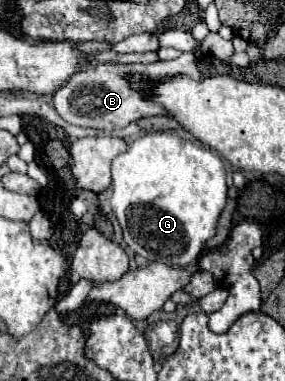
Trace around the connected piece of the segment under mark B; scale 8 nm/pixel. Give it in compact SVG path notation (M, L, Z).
M183 53L181 57L177 57L175 61L157 61L157 63L149 63L149 65L119 65L119 63L99 63L93 69L75 73L55 95L53 95L53 103L57 113L71 125L79 125L79 127L93 127L93 129L101 129L101 131L113 131L113 129L121 129L127 123L133 123L141 117L149 117L149 115L165 115L165 109L161 109L161 105L153 105L153 101L149 101L147 97L143 97L143 93L137 93L131 89L129 81L125 81L127 73L141 73L147 75L153 83L157 83L161 77L167 75L189 75L193 79L201 79L201 73L197 69L197 65L193 65L193 53Z

